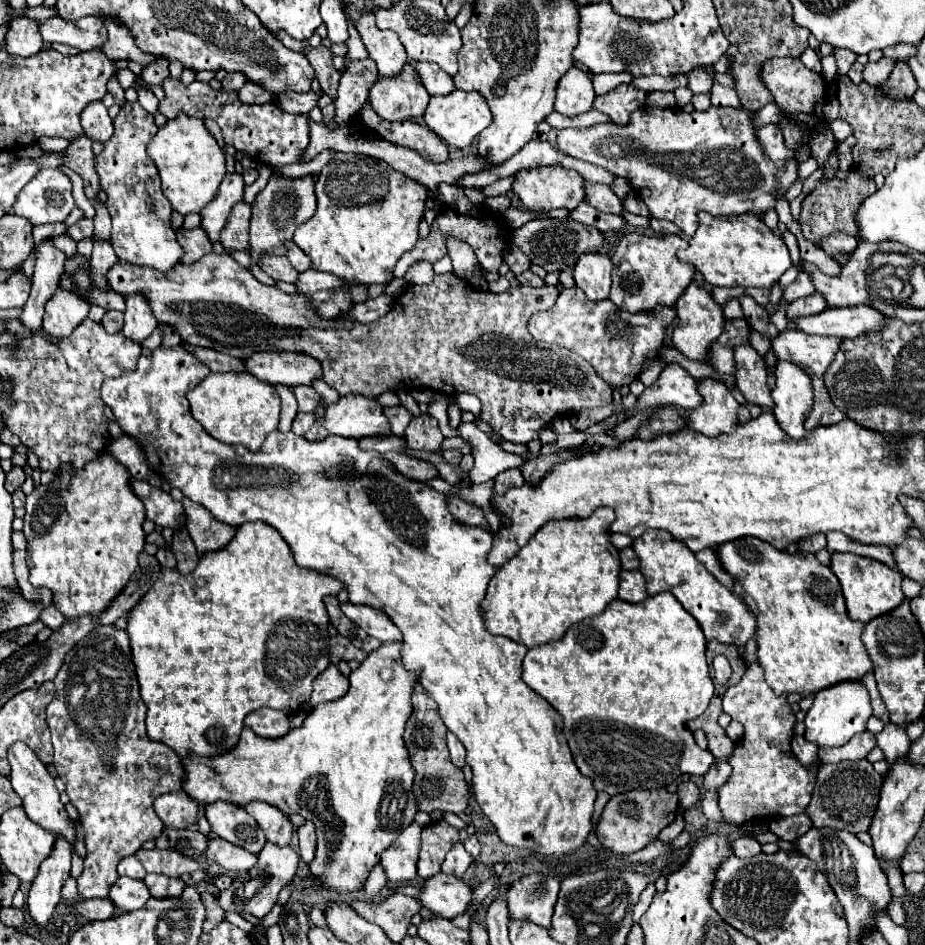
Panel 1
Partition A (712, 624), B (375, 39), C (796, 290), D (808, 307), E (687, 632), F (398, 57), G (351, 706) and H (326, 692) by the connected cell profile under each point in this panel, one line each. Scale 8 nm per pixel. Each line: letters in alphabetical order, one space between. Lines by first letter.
A
B F
C
D
E
G
H

